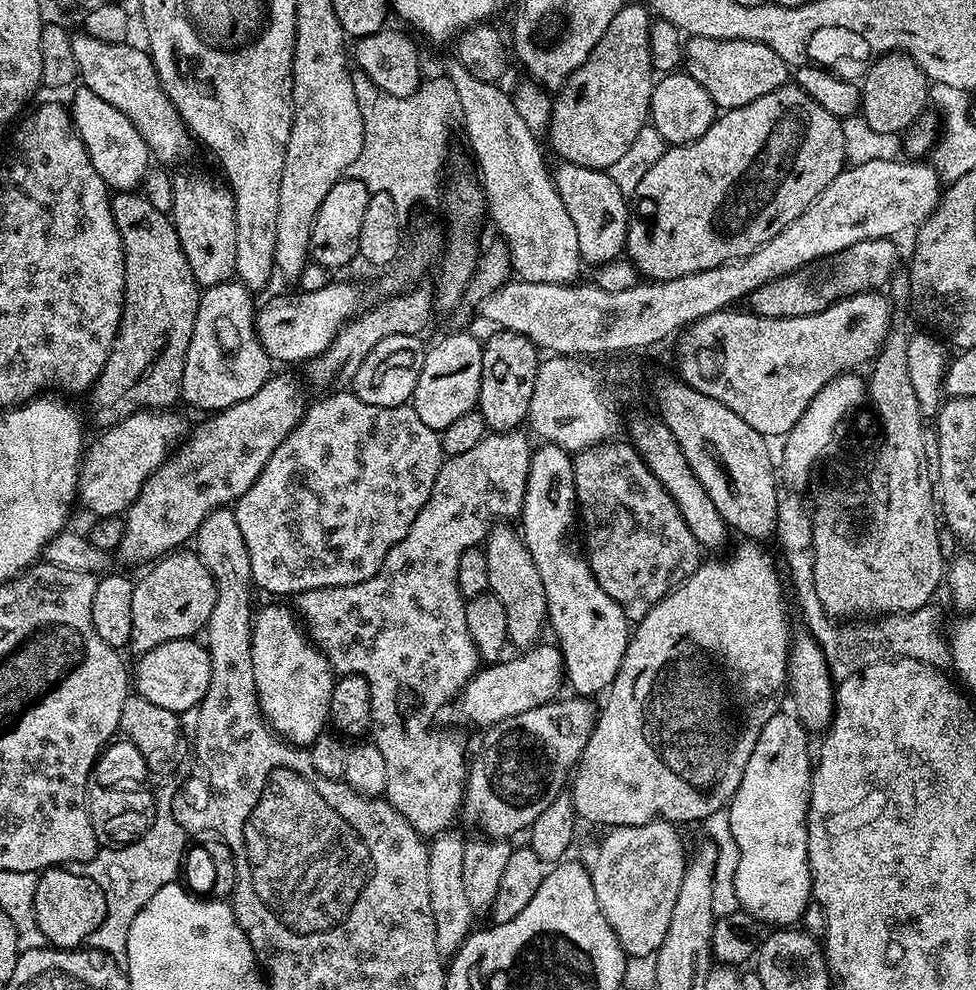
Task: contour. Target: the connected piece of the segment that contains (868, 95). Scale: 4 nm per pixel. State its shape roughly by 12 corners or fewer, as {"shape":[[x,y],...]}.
{"shape":[[903,52],[862,77],[859,115],[903,134],[929,107],[928,75]]}

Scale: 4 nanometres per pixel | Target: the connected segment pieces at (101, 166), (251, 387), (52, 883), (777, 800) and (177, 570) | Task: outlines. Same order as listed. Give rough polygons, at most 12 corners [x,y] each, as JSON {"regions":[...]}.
{"regions":[[[80,86],[70,103],[109,189],[139,189],[150,167],[122,110]],[[235,279],[203,289],[183,403],[215,414],[258,394],[274,361]],[[46,868],[34,914],[51,947],[76,950],[106,918],[102,886]],[[778,710],[726,809],[761,925],[812,900],[809,733]],[[195,551],[134,583],[130,648],[203,633],[216,597]]]}

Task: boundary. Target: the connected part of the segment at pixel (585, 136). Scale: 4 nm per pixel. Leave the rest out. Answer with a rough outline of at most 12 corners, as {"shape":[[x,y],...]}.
{"shape":[[625,3],[555,93],[561,161],[612,170],[649,123],[650,12]]}

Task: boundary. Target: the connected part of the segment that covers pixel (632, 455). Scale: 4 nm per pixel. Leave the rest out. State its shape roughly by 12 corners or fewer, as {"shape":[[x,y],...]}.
{"shape":[[631,443],[572,456],[586,559],[639,622],[702,563]]}

